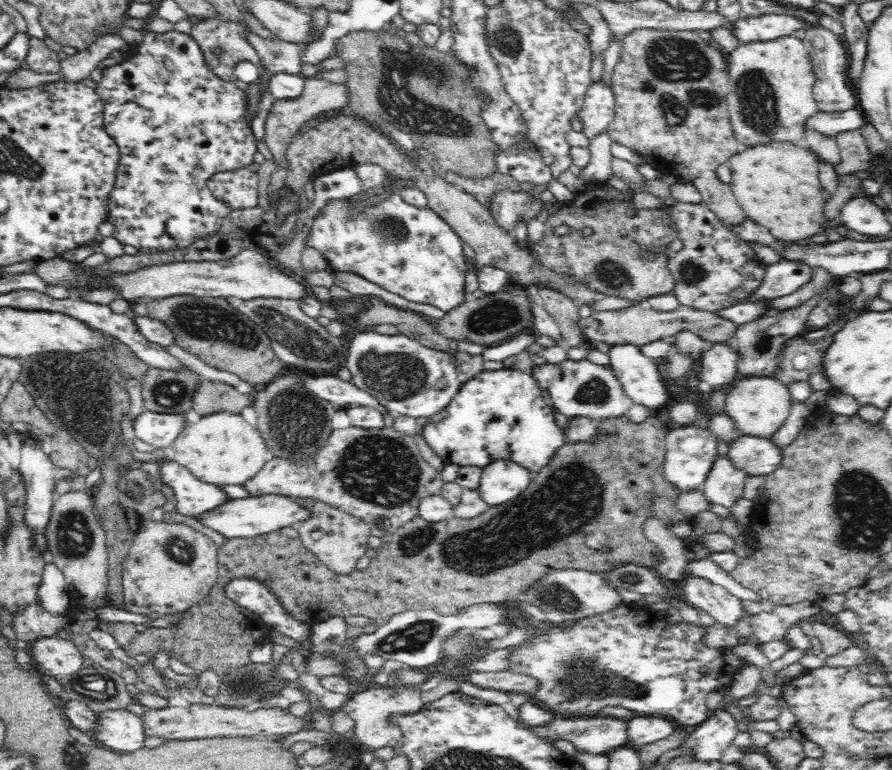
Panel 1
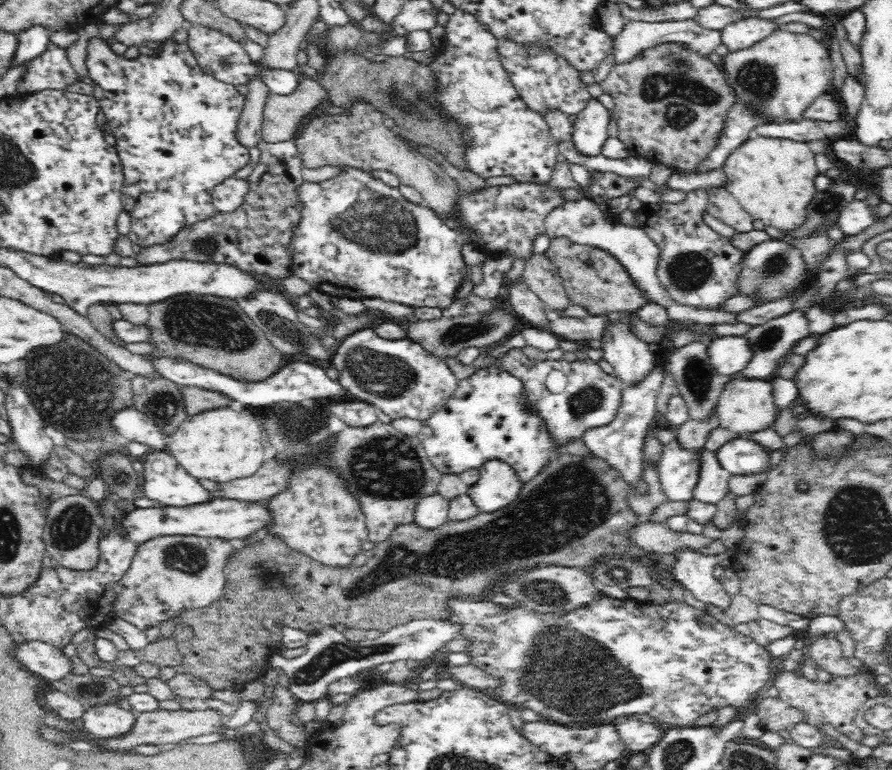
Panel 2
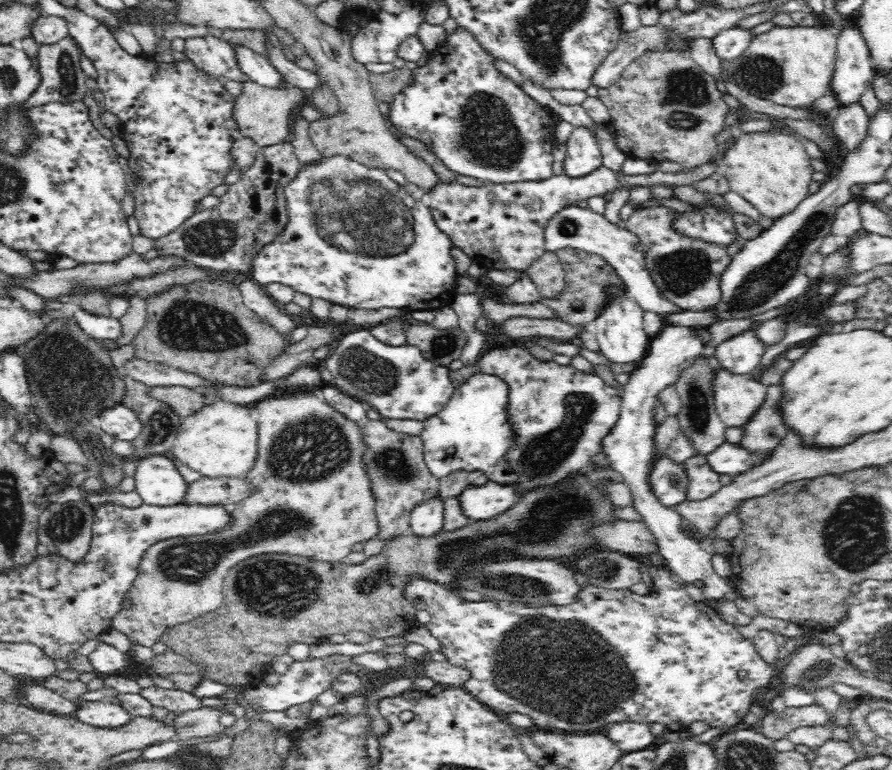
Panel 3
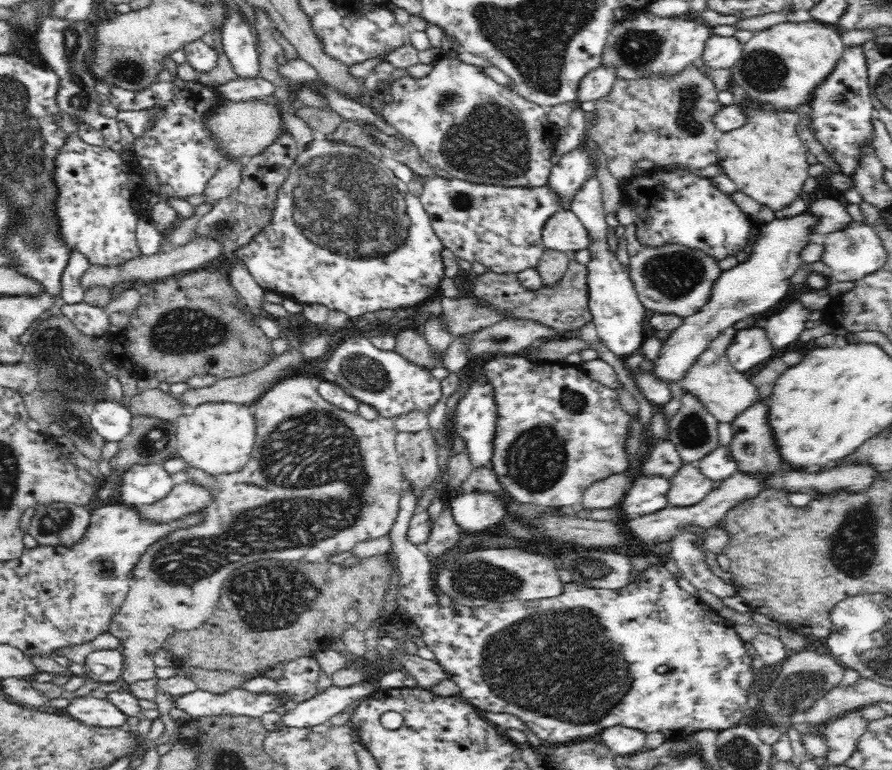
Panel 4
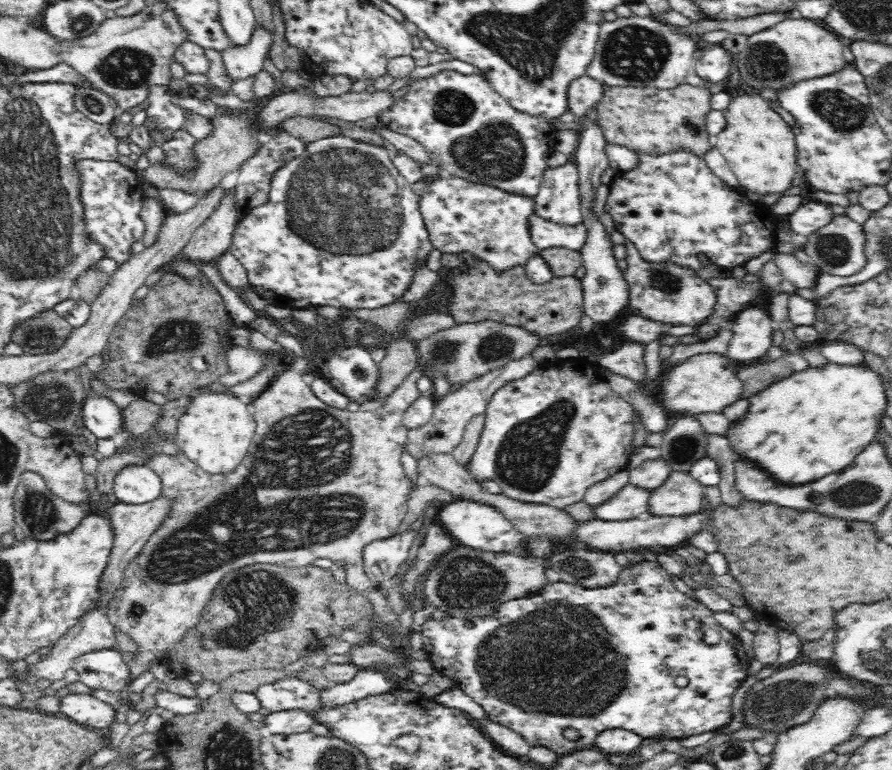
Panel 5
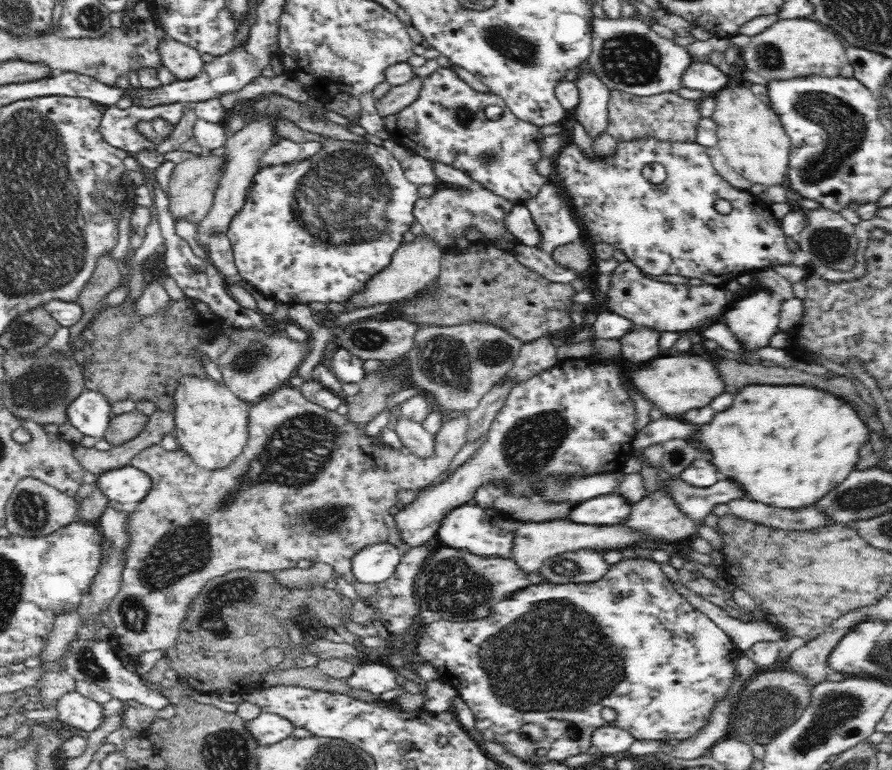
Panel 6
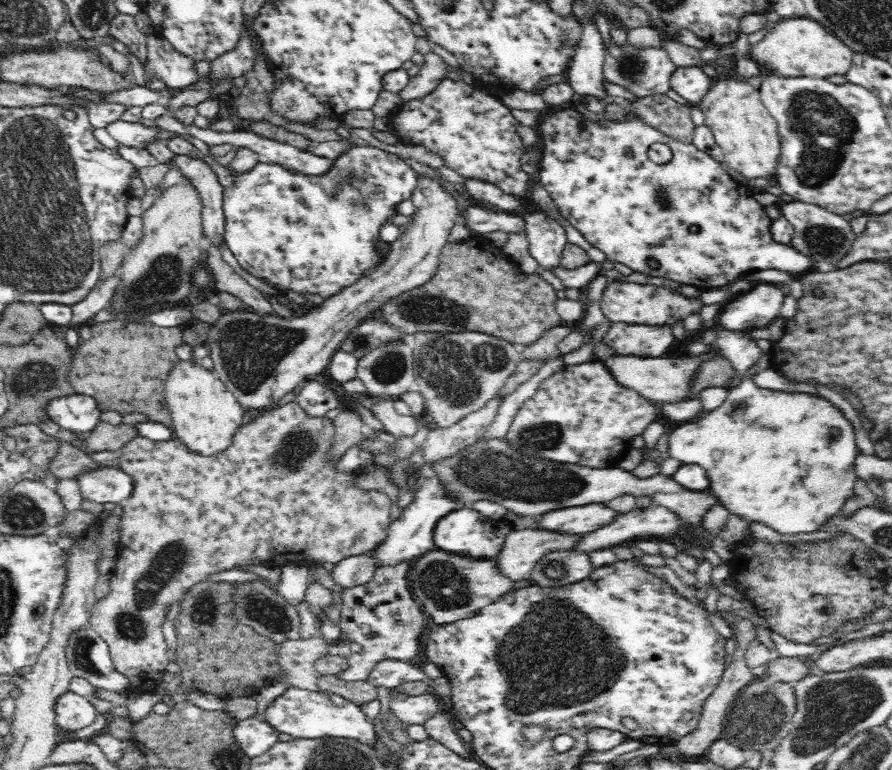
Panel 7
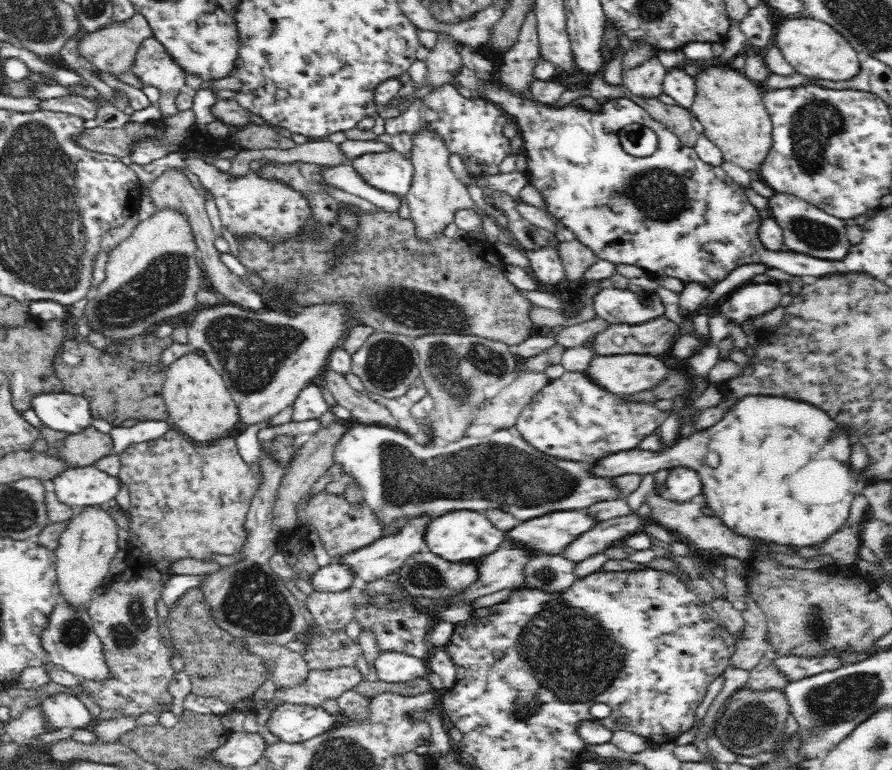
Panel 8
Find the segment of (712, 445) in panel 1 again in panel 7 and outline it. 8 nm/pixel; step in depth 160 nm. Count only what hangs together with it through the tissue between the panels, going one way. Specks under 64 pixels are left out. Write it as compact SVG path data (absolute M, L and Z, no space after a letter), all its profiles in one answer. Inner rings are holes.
M590 503L574 508L556 509L542 515L537 526L553 532L567 534L588 534L605 528L619 512L606 504Z

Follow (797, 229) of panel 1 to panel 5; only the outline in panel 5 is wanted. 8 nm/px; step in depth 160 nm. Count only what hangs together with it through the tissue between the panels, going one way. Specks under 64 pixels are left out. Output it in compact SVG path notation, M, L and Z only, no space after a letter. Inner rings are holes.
M742 94L731 97L726 109L726 126L722 132L715 134L716 148L728 162L730 170L736 174L736 180L743 192L754 192L760 196L784 194L792 188L792 180L798 172L799 161L796 158L797 148L793 127L786 123L778 112L768 105L760 94Z

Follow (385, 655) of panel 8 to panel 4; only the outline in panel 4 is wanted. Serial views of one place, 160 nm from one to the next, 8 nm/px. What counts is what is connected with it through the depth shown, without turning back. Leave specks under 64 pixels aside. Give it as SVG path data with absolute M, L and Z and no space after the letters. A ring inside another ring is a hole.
M365 680L354 685L349 688L338 688L332 685L324 692L298 703L294 710L282 715L284 726L311 727L322 724L342 712L354 700L368 697L378 687L375 682Z

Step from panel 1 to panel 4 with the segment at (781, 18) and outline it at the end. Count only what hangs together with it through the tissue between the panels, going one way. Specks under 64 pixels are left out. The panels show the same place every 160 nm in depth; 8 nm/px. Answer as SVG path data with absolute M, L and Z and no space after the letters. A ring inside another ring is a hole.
M713 34L705 44L701 60L709 69L731 69L742 59L743 44L734 35Z

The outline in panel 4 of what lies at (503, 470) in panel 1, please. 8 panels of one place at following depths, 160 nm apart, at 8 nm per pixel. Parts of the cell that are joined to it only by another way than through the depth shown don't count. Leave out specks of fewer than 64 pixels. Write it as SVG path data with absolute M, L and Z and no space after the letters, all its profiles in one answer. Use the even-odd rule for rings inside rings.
M464 489L450 499L449 504L456 523L466 534L493 530L508 517L503 496L488 491Z

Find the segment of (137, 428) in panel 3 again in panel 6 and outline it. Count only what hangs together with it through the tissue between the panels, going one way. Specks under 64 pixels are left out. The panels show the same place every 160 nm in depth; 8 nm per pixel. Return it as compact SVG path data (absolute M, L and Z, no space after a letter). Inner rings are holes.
M86 389L68 408L69 422L80 433L103 439L110 427L112 406L104 394Z

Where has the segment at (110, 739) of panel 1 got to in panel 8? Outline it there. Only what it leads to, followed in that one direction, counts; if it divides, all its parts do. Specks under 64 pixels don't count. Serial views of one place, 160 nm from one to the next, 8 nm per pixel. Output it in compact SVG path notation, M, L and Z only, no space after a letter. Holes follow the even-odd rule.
M56 693L46 698L40 708L44 711L50 724L57 729L86 729L94 720L82 700L71 693Z

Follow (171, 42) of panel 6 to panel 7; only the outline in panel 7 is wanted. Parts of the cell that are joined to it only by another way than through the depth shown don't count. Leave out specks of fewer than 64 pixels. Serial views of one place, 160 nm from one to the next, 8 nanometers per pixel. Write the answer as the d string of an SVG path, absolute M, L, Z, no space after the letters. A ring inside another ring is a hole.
M147 35L146 72L161 79L168 87L184 88L203 80L198 74L196 60L179 52L166 37Z

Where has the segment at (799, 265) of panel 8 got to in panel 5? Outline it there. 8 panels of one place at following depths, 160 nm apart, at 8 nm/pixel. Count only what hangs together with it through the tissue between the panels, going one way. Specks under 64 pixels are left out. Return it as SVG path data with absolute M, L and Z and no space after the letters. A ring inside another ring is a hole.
M686 151L662 156L638 153L638 159L640 164L634 170L616 173L609 184L605 209L612 216L615 229L636 245L644 260L671 260L699 270L702 258L709 258L712 264L731 270L774 248L779 227L770 206L750 202L743 191L735 190L716 177L704 159Z

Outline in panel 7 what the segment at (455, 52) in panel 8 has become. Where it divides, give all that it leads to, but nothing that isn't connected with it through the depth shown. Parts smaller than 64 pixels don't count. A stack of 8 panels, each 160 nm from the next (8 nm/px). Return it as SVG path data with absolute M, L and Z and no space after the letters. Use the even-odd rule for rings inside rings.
M427 53L424 56L424 65L418 74L410 79L410 82L397 92L398 98L402 102L418 100L432 92L442 78L448 74L448 64L435 53Z

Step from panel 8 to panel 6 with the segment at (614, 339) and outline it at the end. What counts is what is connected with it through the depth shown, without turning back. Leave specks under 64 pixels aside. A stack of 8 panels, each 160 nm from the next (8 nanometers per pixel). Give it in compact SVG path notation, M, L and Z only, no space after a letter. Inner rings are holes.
M632 330L624 338L620 338L622 360L628 364L642 364L650 362L654 356L658 356L659 334L656 330Z

